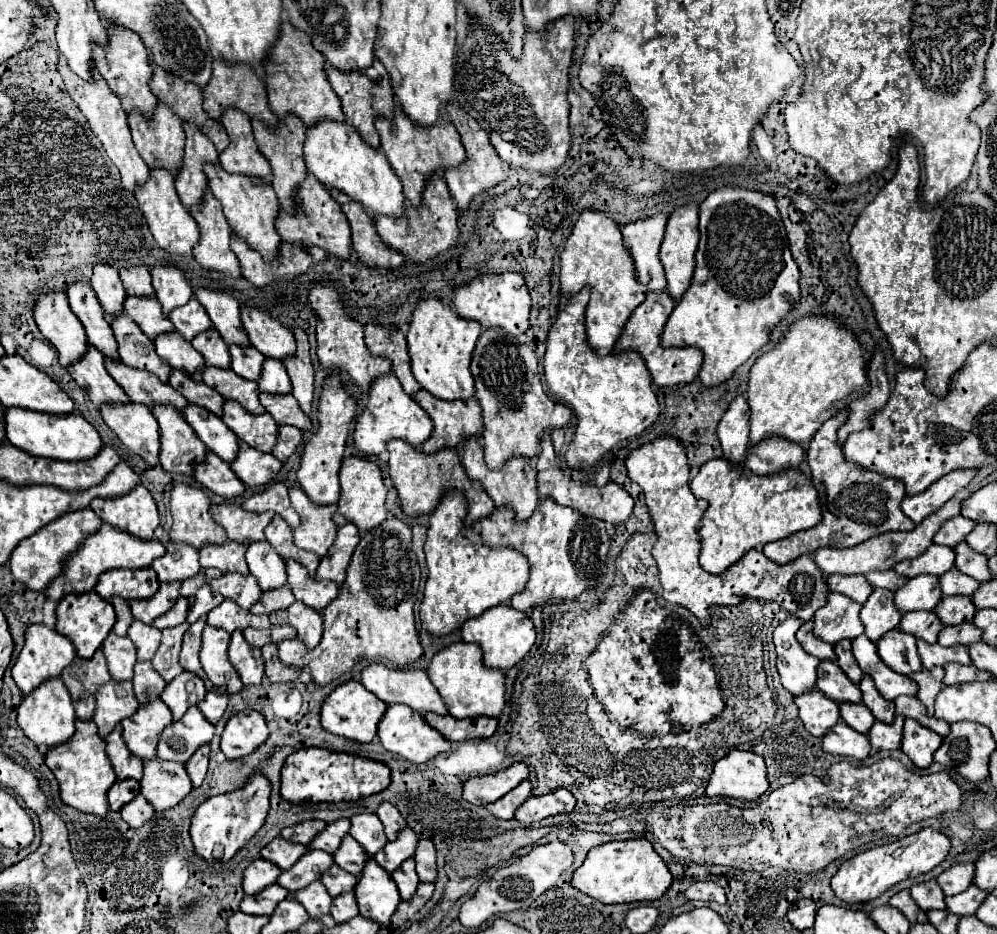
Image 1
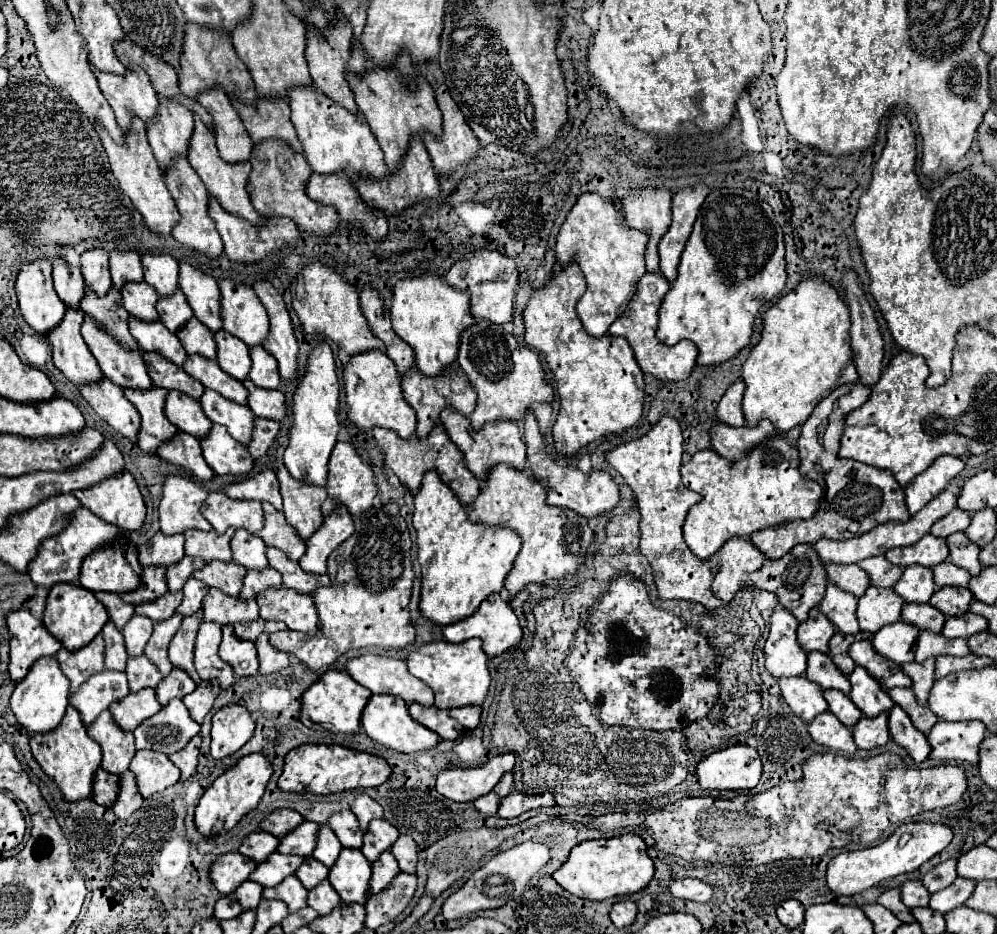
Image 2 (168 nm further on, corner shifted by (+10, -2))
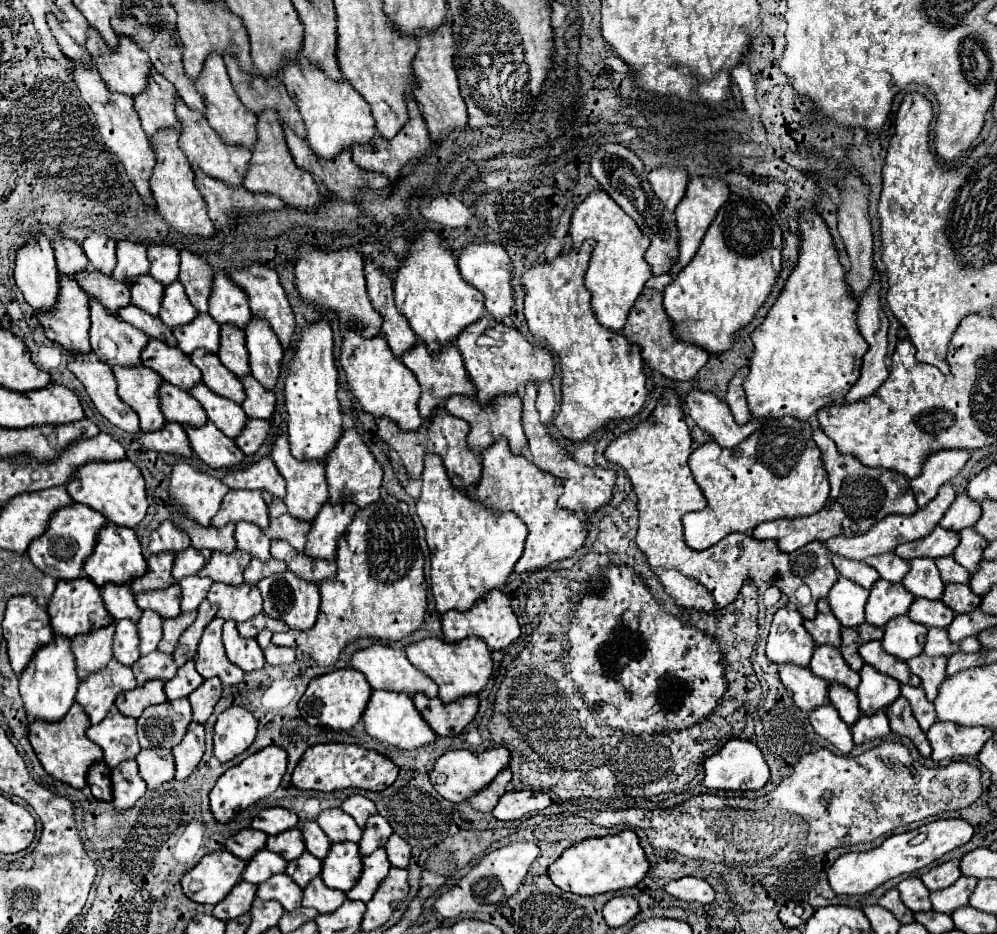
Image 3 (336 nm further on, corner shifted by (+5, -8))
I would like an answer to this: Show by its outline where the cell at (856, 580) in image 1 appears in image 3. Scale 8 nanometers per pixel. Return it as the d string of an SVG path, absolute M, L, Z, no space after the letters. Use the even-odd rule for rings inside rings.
M832 554L832 564L834 564L834 568L838 570L838 574L850 578L852 582L856 582L856 584L860 584L860 586L864 586L864 588L868 588L868 590L870 590L872 584L880 578L878 572L876 572L872 566L868 566L866 562L848 560L848 558L840 556L840 554Z

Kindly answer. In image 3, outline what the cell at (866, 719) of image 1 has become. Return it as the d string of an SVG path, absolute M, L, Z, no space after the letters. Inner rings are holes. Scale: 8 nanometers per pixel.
M836 682L830 684L828 688L828 700L830 704L840 712L842 720L852 726L860 718L860 708L858 708L858 696L854 690L846 690L846 686L840 686Z

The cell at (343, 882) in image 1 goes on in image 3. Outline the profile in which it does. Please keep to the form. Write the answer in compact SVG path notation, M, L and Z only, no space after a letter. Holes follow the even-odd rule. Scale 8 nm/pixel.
M304 852L300 858L288 862L288 866L286 866L284 872L286 872L300 888L304 888L312 878L320 876L320 866L322 866L322 862L320 862L318 858L314 858L312 854Z

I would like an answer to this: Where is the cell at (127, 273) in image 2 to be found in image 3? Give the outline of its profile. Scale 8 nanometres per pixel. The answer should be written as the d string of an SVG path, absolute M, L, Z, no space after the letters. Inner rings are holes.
M120 240L116 246L116 268L112 278L120 278L120 282L130 282L136 276L148 274L150 262L146 258L146 246L130 240Z

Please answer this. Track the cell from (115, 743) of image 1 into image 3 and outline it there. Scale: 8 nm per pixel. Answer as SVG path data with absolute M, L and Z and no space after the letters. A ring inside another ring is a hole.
M116 706L110 708L106 718L90 726L86 736L96 742L104 752L104 762L112 768L124 760L134 760L140 752L138 736L136 736L136 718L120 714Z

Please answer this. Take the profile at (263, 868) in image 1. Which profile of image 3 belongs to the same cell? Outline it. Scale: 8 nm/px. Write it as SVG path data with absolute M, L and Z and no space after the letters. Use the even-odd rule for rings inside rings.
M228 850L210 852L182 876L182 890L198 904L216 906L240 880L244 864L244 860L236 858Z

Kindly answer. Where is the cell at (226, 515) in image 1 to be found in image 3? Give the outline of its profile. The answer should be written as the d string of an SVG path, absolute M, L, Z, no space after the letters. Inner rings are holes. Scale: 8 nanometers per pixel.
M230 490L218 514L212 518L212 526L224 526L228 522L254 522L262 530L268 528L268 506L258 490Z

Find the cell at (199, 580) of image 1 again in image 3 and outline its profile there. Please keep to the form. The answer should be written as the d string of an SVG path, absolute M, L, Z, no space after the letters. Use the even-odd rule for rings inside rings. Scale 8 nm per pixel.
M188 546L180 552L176 552L172 576L174 576L174 580L178 580L178 578L184 578L184 576L196 574L204 564L206 564L206 558L202 556L202 552L196 550L194 546Z

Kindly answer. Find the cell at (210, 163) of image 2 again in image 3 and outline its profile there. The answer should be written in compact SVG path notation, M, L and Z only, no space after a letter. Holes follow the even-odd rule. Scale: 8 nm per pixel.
M176 98L176 116L182 124L182 132L180 132L180 148L186 152L188 160L192 166L202 168L208 176L222 180L230 186L240 186L242 178L244 178L244 170L248 168L248 158L252 156L252 152L246 146L230 146L226 144L218 132L214 132L208 126L208 120L204 118L202 112L194 112L190 110L182 98Z

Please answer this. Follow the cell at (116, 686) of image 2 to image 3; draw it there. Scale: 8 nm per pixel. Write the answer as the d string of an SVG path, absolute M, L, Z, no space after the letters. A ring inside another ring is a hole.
M112 658L102 670L88 674L78 684L76 702L86 710L92 724L100 724L114 704L116 696L124 690L132 690L136 686L132 668L122 666L116 658Z

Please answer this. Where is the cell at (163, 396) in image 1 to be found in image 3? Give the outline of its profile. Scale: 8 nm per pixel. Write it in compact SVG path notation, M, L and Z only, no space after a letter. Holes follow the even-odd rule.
M90 298L88 306L90 306L90 320L92 320L90 344L92 344L92 350L98 354L98 358L102 358L98 342L100 342L100 338L106 336L118 346L116 358L108 360L110 366L140 364L140 354L148 342L148 336L144 336L144 332L136 330L136 326L120 320L116 314L110 314L106 310L106 306L102 306L102 302L98 302L96 298Z

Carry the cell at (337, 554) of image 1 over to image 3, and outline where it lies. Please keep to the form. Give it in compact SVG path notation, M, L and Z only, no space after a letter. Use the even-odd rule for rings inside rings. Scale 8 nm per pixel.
M324 502L308 532L304 552L316 560L318 558L332 560L336 556L336 542L352 522L356 510L358 506L354 502L340 502L340 504Z

